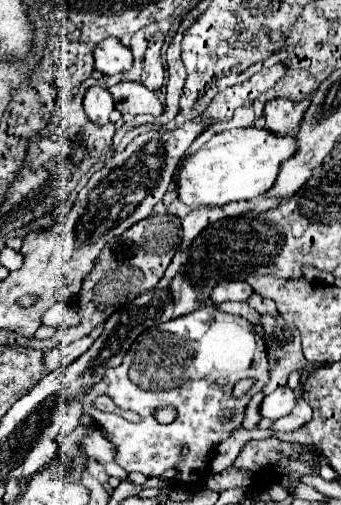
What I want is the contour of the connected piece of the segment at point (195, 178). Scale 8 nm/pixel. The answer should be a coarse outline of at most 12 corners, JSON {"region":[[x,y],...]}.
{"region":[[214,134],[176,168],[178,198],[222,206],[268,192],[292,136]]}

